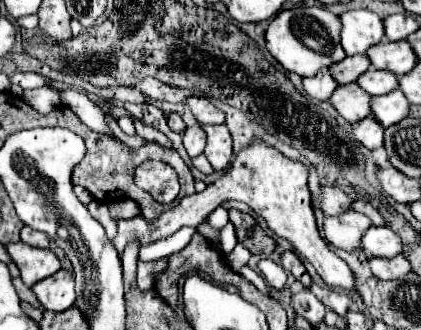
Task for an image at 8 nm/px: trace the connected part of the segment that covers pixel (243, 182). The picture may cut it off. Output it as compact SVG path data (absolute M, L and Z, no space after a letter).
M255 139L235 155L233 163L223 173L223 177L219 177L215 183L207 185L207 189L203 193L183 197L179 201L179 205L165 211L151 225L143 217L119 219L117 221L119 233L113 237L113 245L117 247L119 253L123 253L129 237L137 237L141 241L141 245L155 243L159 239L165 239L165 237L173 235L181 227L197 227L223 201L237 199L237 201L245 201L257 215L261 215L277 235L289 239L295 253L307 257L329 287L333 287L333 289L341 287L343 291L355 291L355 281L353 281L351 269L347 267L347 263L341 257L337 257L329 249L325 239L319 235L307 177L309 177L309 169L301 161L289 159L281 151L277 151L275 147L267 145L265 141Z

